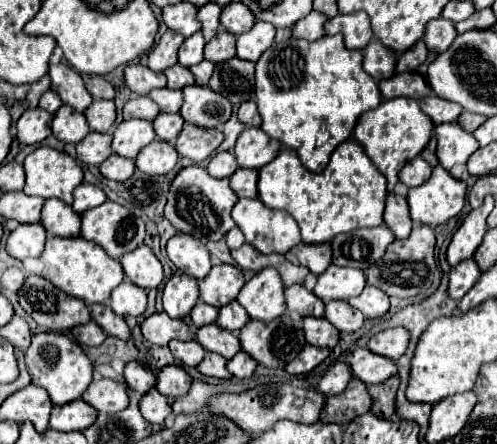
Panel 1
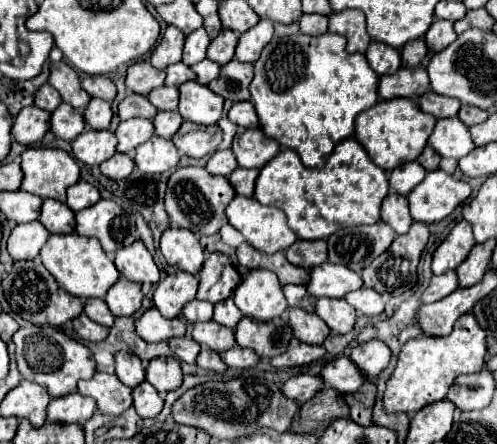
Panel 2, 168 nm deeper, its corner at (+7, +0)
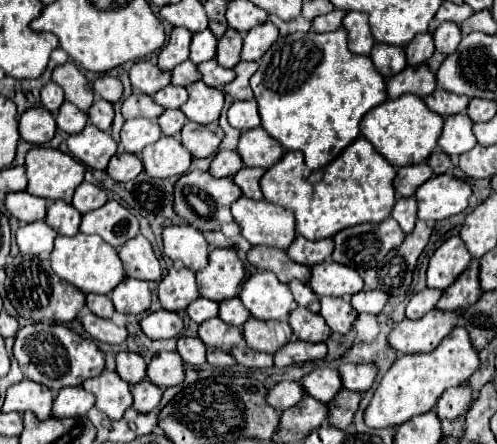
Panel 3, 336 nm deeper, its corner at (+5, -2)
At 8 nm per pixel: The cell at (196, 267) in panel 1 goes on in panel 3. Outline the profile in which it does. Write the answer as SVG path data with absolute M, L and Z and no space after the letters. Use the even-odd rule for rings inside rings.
M184 224L184 226L170 226L162 232L164 238L164 254L170 256L174 262L190 270L200 270L208 264L208 242L200 230Z

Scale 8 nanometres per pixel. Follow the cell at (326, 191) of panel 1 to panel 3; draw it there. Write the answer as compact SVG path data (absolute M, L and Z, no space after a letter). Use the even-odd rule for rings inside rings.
M360 136L326 168L311 174L308 174L302 152L286 152L280 162L266 170L260 186L268 202L290 208L296 214L298 234L308 240L322 240L348 226L386 220L396 202L392 186L394 176L396 168Z

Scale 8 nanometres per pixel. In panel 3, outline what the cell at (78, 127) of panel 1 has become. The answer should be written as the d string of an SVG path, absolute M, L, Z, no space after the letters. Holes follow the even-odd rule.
M64 102L60 106L58 116L56 116L58 128L64 130L64 132L68 132L68 134L78 134L86 126L86 120L88 120L88 114L82 112L80 108L76 108L70 102Z

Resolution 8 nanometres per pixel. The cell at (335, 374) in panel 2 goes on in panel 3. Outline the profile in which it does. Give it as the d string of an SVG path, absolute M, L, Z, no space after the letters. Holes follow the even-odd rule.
M314 368L300 380L300 386L308 396L316 398L318 402L330 402L330 398L336 396L336 392L340 392L342 380L336 370Z

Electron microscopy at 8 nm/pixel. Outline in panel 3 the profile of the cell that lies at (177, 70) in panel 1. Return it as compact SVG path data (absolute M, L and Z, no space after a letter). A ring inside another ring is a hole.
M186 60L184 64L178 64L172 70L172 84L174 86L190 86L192 82L198 82L198 80L200 80L200 72L190 60Z

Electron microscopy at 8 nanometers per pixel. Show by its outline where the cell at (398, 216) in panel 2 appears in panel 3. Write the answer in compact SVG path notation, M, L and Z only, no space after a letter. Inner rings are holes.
M398 198L392 210L392 218L400 224L400 228L408 234L416 224L416 198Z

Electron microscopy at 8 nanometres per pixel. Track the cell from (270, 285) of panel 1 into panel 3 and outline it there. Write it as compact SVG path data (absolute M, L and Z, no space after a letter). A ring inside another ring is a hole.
M254 272L242 286L240 300L258 320L286 318L292 308L292 292L274 272Z

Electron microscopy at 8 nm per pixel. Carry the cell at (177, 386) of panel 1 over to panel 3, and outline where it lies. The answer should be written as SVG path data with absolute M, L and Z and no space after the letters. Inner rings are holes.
M160 352L154 356L154 360L148 364L150 382L154 382L158 388L168 388L182 384L184 380L184 364L182 358L176 352Z

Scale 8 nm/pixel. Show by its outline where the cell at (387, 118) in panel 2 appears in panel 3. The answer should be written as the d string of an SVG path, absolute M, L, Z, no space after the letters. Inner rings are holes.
M400 96L396 100L386 100L380 106L372 108L362 124L362 136L372 142L372 146L396 168L410 166L410 164L420 164L426 162L436 148L436 142L442 134L442 124L444 118L440 114L434 114L432 110L426 108L424 100L418 96Z

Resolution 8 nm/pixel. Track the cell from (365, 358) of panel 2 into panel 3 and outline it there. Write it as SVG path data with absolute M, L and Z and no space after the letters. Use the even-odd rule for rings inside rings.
M342 364L338 366L342 388L352 392L366 392L374 378L376 378L376 366L374 364Z

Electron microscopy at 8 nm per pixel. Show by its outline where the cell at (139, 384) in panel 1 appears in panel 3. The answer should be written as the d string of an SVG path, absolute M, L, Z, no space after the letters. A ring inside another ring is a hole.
M120 352L116 356L116 372L128 384L138 384L140 380L146 378L146 362L142 356L134 352Z

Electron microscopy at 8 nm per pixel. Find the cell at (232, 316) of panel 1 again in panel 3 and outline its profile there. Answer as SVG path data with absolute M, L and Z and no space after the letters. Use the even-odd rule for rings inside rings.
M234 296L230 300L222 300L220 302L220 314L218 314L224 322L232 324L232 326L242 326L248 318L250 318L250 312L246 312L246 308L242 306L240 298Z

